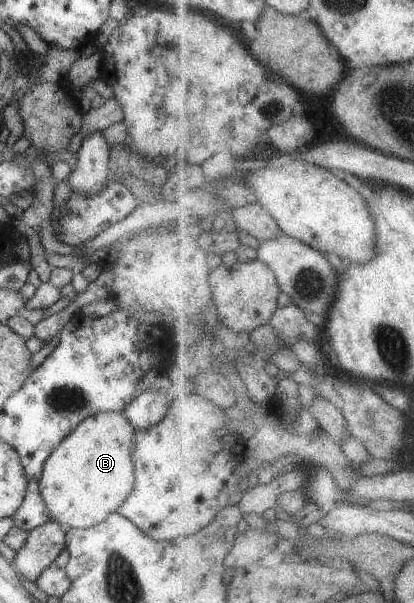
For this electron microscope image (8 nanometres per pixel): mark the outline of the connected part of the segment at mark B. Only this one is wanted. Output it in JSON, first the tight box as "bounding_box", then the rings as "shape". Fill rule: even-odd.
{"bounding_box":[39,412,135,530],"shape":[[[98,412],[97,414],[87,417],[84,421],[81,421],[78,424],[78,427],[76,427],[70,435],[67,435],[66,439],[64,439],[64,441],[62,441],[62,443],[60,443],[60,445],[50,453],[50,457],[48,457],[48,459],[46,459],[46,463],[44,463],[42,475],[40,475],[39,490],[42,495],[42,499],[44,499],[44,503],[46,503],[46,509],[48,509],[51,519],[58,521],[58,523],[64,527],[64,530],[88,529],[88,527],[94,527],[94,524],[106,519],[106,517],[112,512],[116,512],[118,507],[126,501],[126,498],[134,489],[135,482],[135,465],[133,461],[134,432],[135,429],[130,425],[130,422],[126,419],[126,416],[123,413]]]}

